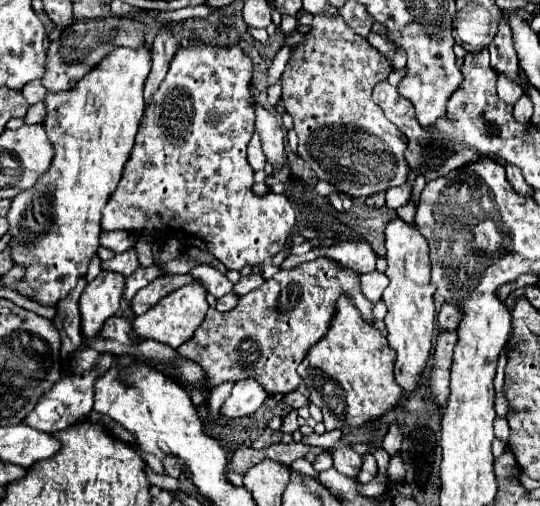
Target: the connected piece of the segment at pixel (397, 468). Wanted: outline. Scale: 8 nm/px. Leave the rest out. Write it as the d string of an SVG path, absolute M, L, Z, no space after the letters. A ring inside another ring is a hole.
M396 455L396 457L390 459L390 465L388 465L388 477L394 479L394 481L402 481L402 477L404 477L404 461L402 461L400 455Z

